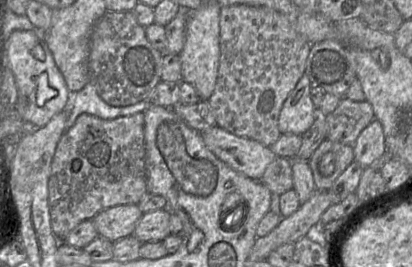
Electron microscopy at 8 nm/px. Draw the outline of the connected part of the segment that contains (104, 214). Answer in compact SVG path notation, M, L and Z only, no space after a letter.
M136 204L118 205L101 211L91 221L98 236L116 242L133 234L142 215Z

